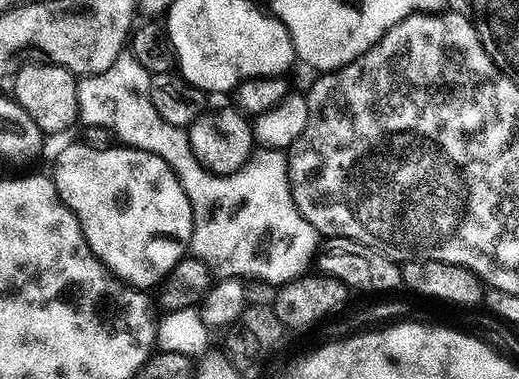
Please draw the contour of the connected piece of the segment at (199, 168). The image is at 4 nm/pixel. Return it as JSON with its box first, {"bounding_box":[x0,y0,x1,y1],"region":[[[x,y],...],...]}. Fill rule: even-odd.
{"bounding_box":[79,54,321,286],"region":[[[124,54],[117,58],[117,62],[113,62],[113,66],[109,66],[109,70],[105,70],[101,74],[93,74],[92,76],[85,76],[79,80],[79,119],[85,125],[88,124],[91,128],[112,128],[117,135],[120,136],[124,145],[140,148],[146,152],[157,154],[164,160],[179,176],[179,181],[183,183],[183,188],[187,191],[187,197],[191,199],[191,208],[195,211],[195,229],[191,235],[190,251],[193,253],[194,259],[204,260],[208,268],[214,270],[220,277],[223,278],[238,278],[243,282],[250,282],[249,280],[264,280],[267,284],[275,284],[274,286],[282,286],[289,283],[290,280],[295,280],[298,276],[304,275],[312,267],[313,261],[319,251],[321,237],[319,231],[316,230],[312,224],[301,215],[295,205],[295,199],[291,193],[291,180],[287,176],[287,152],[278,148],[263,148],[251,159],[247,161],[247,165],[241,170],[229,174],[228,176],[219,176],[215,172],[209,171],[203,166],[203,163],[198,160],[193,150],[191,149],[191,142],[187,137],[184,129],[173,126],[169,122],[165,122],[165,118],[161,118],[161,114],[157,114],[157,106],[151,100],[151,82],[153,76],[145,70],[145,66],[141,66],[137,62],[137,58],[133,58],[130,54]]]}

